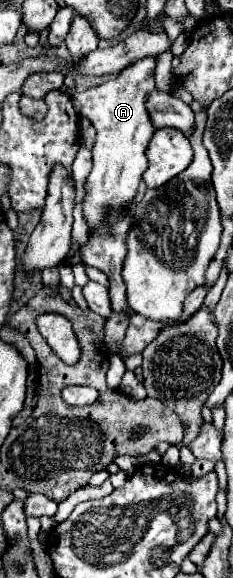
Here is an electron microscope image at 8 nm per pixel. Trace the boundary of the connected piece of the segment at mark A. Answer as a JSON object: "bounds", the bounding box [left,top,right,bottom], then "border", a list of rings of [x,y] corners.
{"bounds":[72,57,156,233],"border":[[[142,57],[136,59],[132,65],[128,65],[126,69],[122,69],[118,77],[108,79],[102,85],[90,87],[80,95],[78,93],[72,95],[76,111],[88,117],[98,131],[92,149],[94,167],[84,183],[88,189],[88,195],[84,197],[84,219],[90,227],[90,233],[94,233],[94,229],[100,225],[108,207],[126,209],[126,205],[130,205],[132,199],[136,197],[142,173],[148,165],[144,151],[156,131],[146,109],[146,99],[156,89],[154,69],[156,57]]]}

